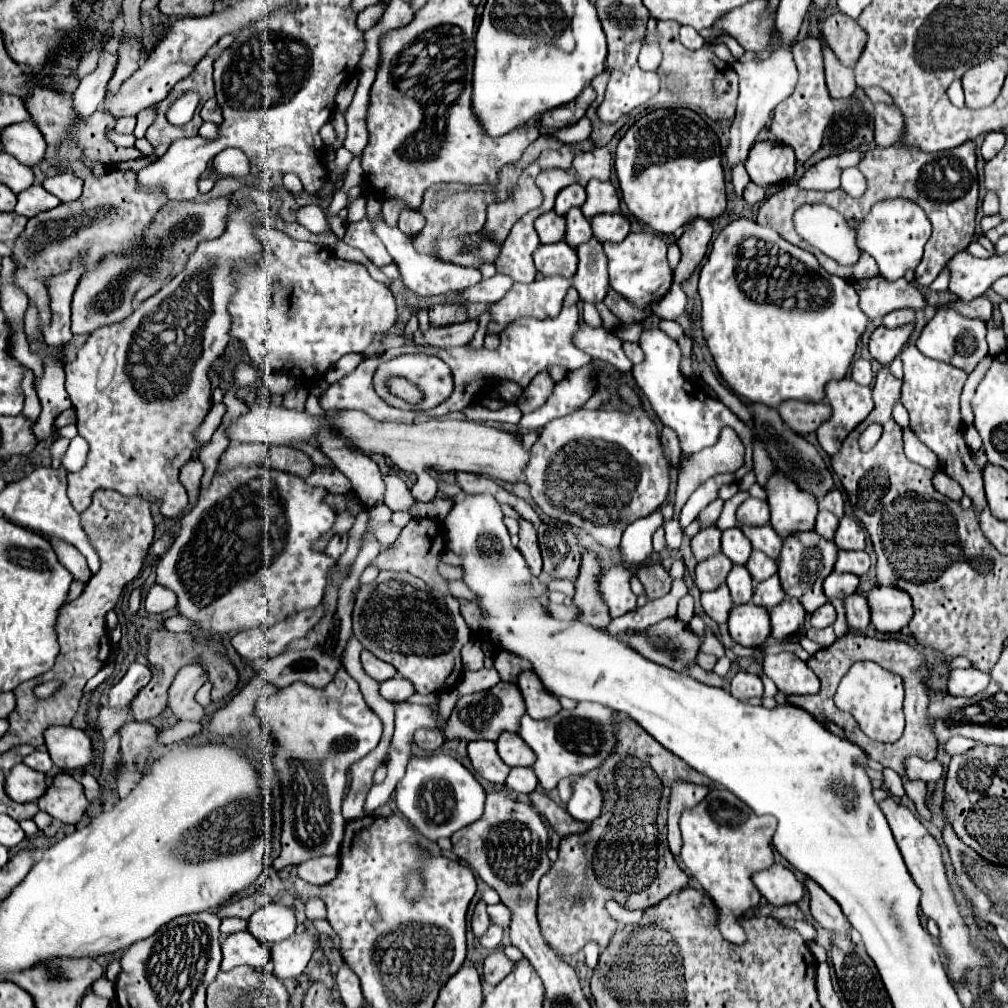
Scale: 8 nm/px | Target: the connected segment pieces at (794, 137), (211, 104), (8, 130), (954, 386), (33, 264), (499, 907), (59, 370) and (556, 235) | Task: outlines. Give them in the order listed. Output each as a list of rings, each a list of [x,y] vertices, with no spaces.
[[[807,37],[803,41],[797,41],[791,49],[797,71],[799,71],[799,83],[797,89],[793,91],[791,97],[787,97],[781,105],[777,105],[773,113],[773,121],[769,125],[769,133],[773,137],[795,149],[795,155],[801,163],[805,163],[819,147],[823,141],[825,127],[832,121],[834,115],[834,105],[829,97],[829,91],[825,87],[825,75],[823,75],[823,53],[821,53],[821,43],[817,37]]]
[[[209,99],[209,101],[203,105],[201,117],[203,117],[203,121],[211,121],[211,123],[215,123],[215,125],[221,125],[221,123],[223,123],[221,109],[219,109],[219,105],[217,105],[215,99]]]
[[[23,121],[17,125],[9,125],[1,131],[3,151],[13,155],[27,167],[35,167],[45,159],[45,139],[33,121]]]
[[[905,345],[899,357],[903,361],[903,371],[905,371],[901,403],[909,411],[911,431],[937,455],[941,471],[963,487],[965,495],[971,497],[973,501],[975,513],[979,515],[987,507],[983,477],[981,477],[983,471],[979,469],[979,465],[973,463],[971,449],[963,441],[963,425],[959,415],[959,397],[967,381],[967,373],[953,365],[923,357],[915,345]]]
[[[111,169],[103,177],[89,175],[83,185],[79,201],[61,203],[51,211],[43,211],[29,219],[25,233],[13,243],[13,261],[19,267],[15,271],[15,283],[37,303],[41,325],[49,323],[49,307],[43,279],[59,275],[69,269],[71,259],[79,253],[87,253],[87,271],[93,269],[103,255],[113,251],[125,251],[133,247],[143,229],[153,221],[153,215],[165,205],[165,195],[157,189],[137,189],[137,175]]]
[[[497,903],[497,905],[489,905],[489,917],[491,917],[491,923],[495,925],[501,925],[501,927],[509,927],[511,923],[511,911],[503,905],[503,903]]]
[[[43,357],[43,363],[45,363],[45,373],[35,385],[35,391],[37,391],[41,407],[43,407],[43,411],[41,411],[41,415],[39,415],[39,419],[35,423],[35,429],[33,429],[35,437],[39,441],[53,435],[55,417],[71,407],[69,395],[65,391],[63,365],[59,361],[55,361],[55,359],[49,359],[49,357]]]
[[[555,211],[543,213],[535,221],[535,229],[539,233],[541,243],[557,243],[557,241],[563,241],[563,237],[565,237],[565,217],[557,215]]]

